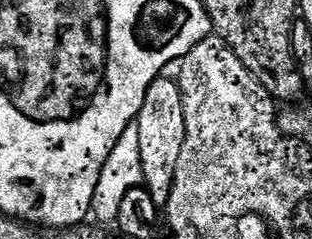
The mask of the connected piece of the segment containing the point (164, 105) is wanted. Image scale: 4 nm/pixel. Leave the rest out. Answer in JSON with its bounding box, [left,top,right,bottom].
[136,81,186,205]

